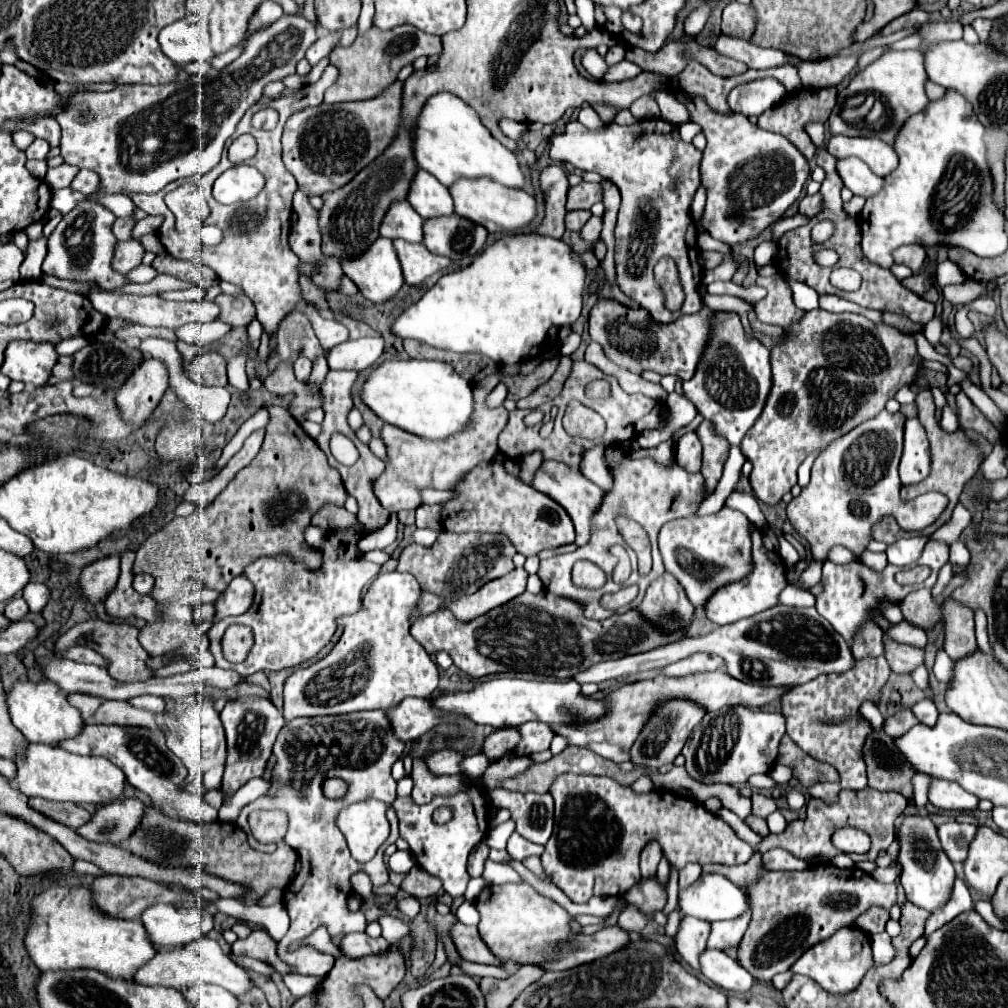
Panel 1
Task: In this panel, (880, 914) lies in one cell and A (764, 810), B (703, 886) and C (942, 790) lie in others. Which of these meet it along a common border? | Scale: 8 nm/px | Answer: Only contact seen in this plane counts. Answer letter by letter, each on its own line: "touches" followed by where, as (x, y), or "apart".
A: apart
B: apart
C: apart

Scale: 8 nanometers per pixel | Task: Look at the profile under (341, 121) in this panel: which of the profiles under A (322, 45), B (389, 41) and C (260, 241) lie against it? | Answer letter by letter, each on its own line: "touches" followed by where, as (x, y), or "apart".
A: apart
B: touches (359, 100)
C: touches (281, 142)

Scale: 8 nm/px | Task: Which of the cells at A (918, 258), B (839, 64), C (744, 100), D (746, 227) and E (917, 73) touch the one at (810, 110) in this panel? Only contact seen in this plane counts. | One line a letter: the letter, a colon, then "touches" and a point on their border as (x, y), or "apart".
A: apart
B: touches (819, 87)
C: touches (774, 106)
D: touches (785, 137)
E: touches (833, 107)

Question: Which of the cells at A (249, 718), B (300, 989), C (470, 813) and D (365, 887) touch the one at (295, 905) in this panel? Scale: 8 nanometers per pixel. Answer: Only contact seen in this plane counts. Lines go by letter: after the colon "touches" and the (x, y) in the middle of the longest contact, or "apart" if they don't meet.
A: touches (276, 738)
B: touches (307, 974)
C: touches (396, 815)
D: touches (362, 872)

